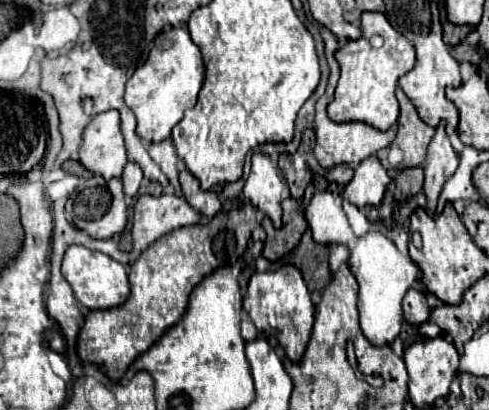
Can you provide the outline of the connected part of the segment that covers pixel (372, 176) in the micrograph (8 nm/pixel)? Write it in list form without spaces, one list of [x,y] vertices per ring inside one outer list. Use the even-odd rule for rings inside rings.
[[[376,156],[364,158],[356,170],[352,180],[344,186],[342,194],[344,198],[348,198],[354,206],[378,206],[384,198],[386,186],[390,184],[390,176],[388,172],[380,166]]]

